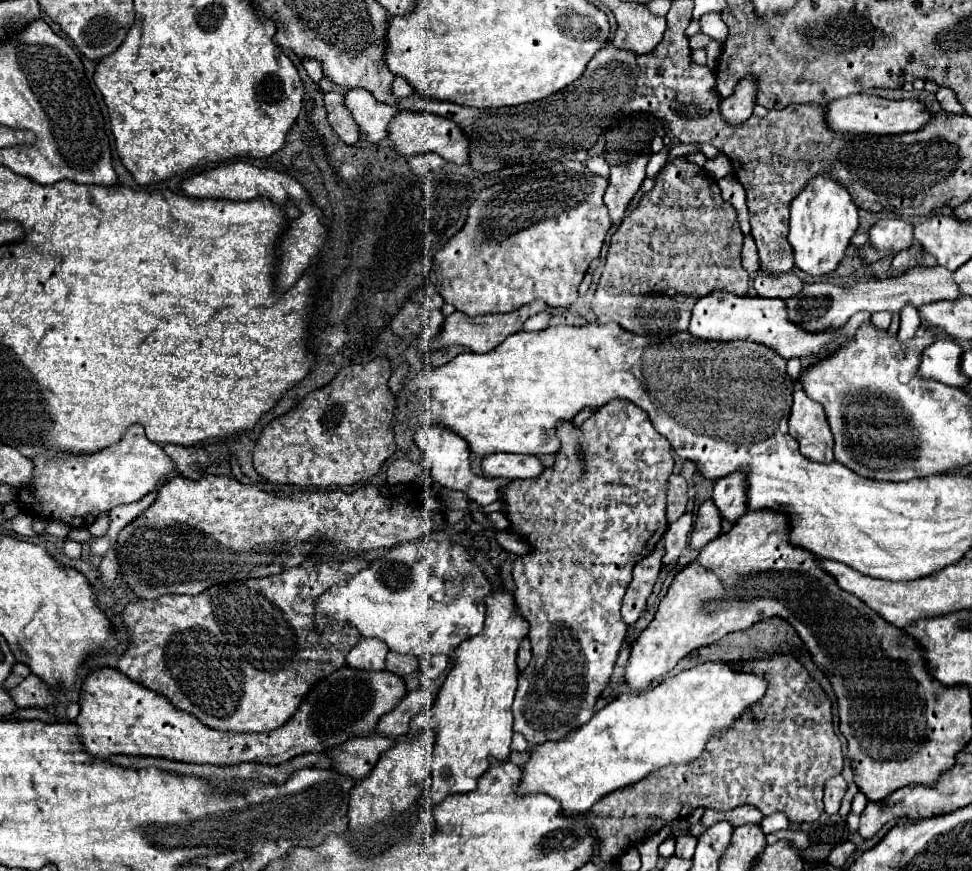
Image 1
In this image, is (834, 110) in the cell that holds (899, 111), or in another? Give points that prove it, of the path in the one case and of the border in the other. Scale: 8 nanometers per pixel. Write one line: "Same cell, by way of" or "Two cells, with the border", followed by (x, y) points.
Same cell, by way of (863, 108), (848, 111)

